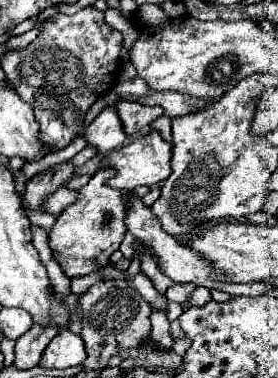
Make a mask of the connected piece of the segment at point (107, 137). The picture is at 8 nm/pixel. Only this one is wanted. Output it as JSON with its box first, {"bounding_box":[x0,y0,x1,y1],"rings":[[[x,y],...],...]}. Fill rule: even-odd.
{"bounding_box":[84,106,126,154],"rings":[[[106,106],[96,120],[86,128],[84,132],[90,146],[96,146],[100,154],[108,154],[122,146],[126,140],[126,132],[120,124],[120,118],[116,116],[116,106]]]}

